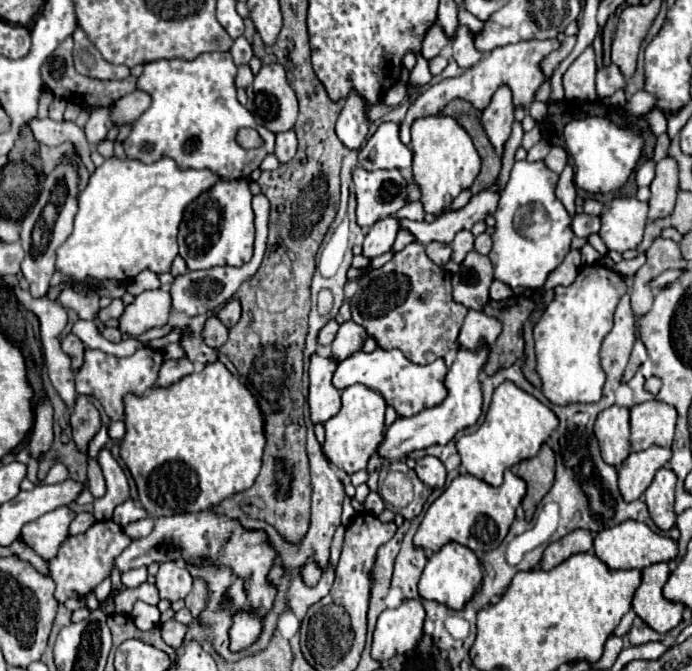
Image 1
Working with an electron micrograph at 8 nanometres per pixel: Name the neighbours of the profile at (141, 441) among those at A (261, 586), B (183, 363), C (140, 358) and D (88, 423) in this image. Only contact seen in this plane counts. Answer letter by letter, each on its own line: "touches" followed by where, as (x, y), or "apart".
A: touches (182, 512)
B: touches (175, 382)
C: touches (135, 394)
D: apart

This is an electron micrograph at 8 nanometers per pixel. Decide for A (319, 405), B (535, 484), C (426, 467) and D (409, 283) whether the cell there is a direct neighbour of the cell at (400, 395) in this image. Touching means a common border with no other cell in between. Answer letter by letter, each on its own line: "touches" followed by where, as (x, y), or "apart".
A: touches (332, 376)
B: apart
C: apart
D: touches (410, 360)

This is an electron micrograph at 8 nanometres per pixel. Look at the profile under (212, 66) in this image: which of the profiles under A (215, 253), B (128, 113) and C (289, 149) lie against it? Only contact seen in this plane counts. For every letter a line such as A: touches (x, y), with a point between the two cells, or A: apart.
A: touches (235, 179)
B: touches (146, 108)
C: touches (274, 143)

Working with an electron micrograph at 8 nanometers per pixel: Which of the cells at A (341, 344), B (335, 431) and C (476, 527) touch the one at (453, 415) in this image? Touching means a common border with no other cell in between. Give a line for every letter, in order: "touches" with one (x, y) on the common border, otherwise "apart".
A: apart
B: touches (381, 440)
C: apart

